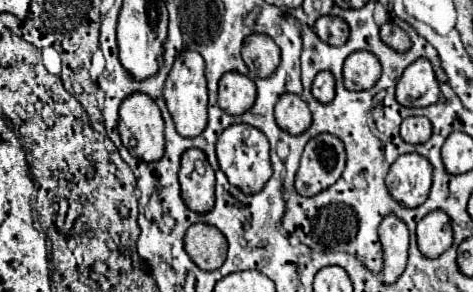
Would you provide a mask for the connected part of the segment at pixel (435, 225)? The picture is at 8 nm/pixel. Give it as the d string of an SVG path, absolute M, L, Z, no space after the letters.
M442 209L430 211L418 223L416 235L418 235L418 249L426 257L434 259L434 257L442 255L452 245L452 239L454 239L450 217Z

